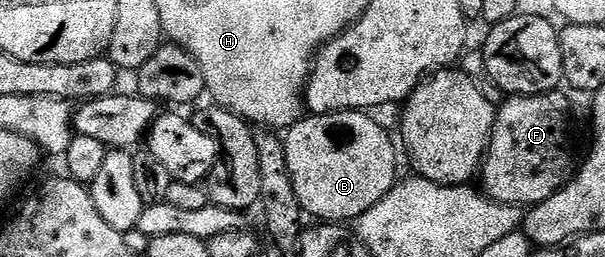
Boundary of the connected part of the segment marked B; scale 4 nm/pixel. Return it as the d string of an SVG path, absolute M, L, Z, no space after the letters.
M365 111L302 116L289 126L283 140L295 195L302 210L317 217L313 219L318 222L356 222L399 180L398 146L389 132L373 123Z

